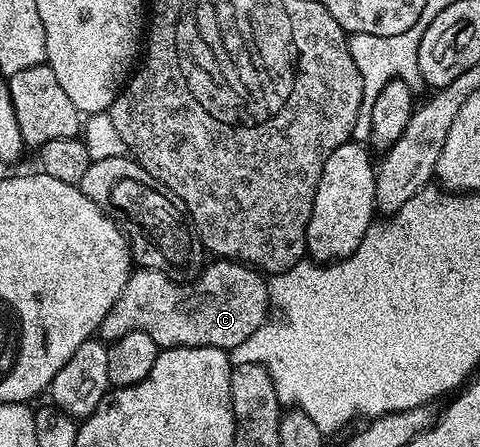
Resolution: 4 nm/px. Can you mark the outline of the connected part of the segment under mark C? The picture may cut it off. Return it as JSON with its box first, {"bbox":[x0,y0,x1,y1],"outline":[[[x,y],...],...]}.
{"bbox":[97,258,271,350],"outline":[[[215,258],[212,264],[200,274],[199,280],[192,284],[178,284],[178,279],[172,278],[168,273],[158,272],[153,268],[136,267],[125,282],[125,290],[113,302],[113,310],[105,314],[97,333],[98,339],[110,342],[121,338],[125,334],[144,332],[159,344],[160,349],[165,348],[196,348],[209,346],[230,350],[241,346],[249,334],[253,334],[262,324],[267,323],[271,306],[271,289],[264,273],[250,264],[241,264],[238,260],[225,260]]]}

